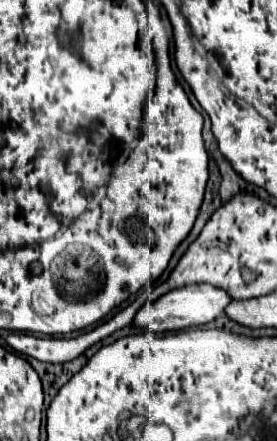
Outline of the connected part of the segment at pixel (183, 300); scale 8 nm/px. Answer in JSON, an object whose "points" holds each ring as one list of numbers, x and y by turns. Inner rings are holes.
{"points":[[208,283,186,285,186,287,178,287,178,289,168,291,160,299,148,301,138,311,138,315,134,319,134,325,138,325,140,329,150,329,154,333,180,331,180,329,188,329,188,327,198,327,198,325,214,321,218,315,222,315,230,301,232,301,232,297,224,289,220,289,220,287,214,287,214,285,208,285]]}

